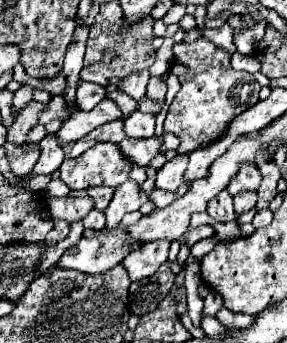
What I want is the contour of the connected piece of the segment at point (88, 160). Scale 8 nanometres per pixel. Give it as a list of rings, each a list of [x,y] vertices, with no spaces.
[[[97,143],[91,149],[87,149],[83,155],[75,159],[65,159],[59,167],[61,171],[61,181],[69,185],[69,189],[91,189],[97,185],[107,185],[107,187],[117,187],[129,179],[133,163],[127,155],[123,155],[121,147],[117,143]]]

